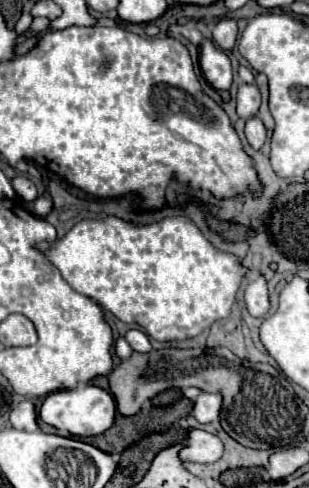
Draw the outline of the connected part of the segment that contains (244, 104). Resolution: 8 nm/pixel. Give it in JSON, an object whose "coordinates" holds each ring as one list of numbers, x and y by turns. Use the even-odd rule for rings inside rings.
{"coordinates":[[240,83,236,93,236,109,242,119,248,119,250,115,256,115,260,107,260,91,256,85]]}

